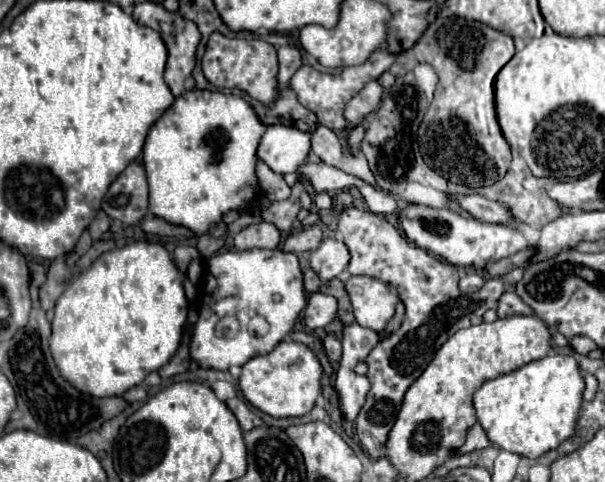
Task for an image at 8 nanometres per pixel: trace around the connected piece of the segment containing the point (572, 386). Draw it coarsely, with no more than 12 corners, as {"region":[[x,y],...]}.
{"region":[[573,355],[485,381],[477,421],[535,459],[575,433],[585,381]]}

